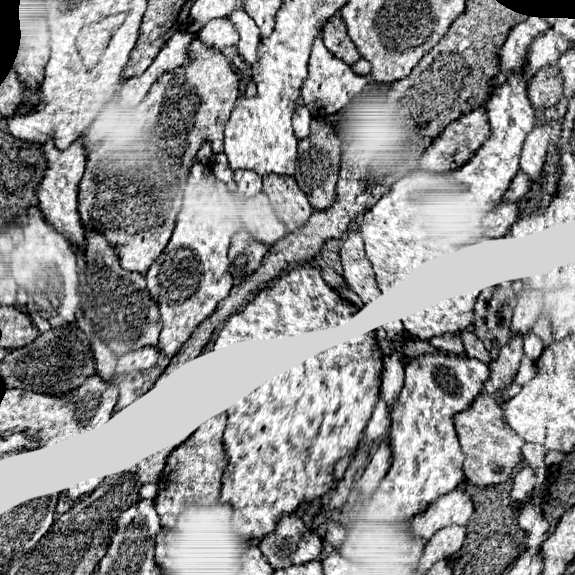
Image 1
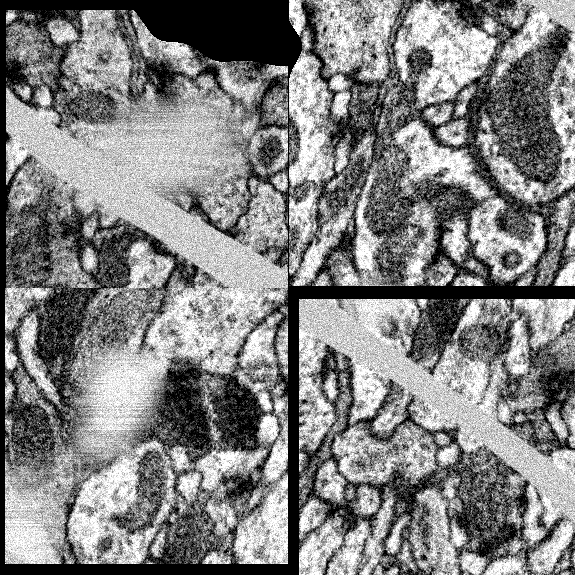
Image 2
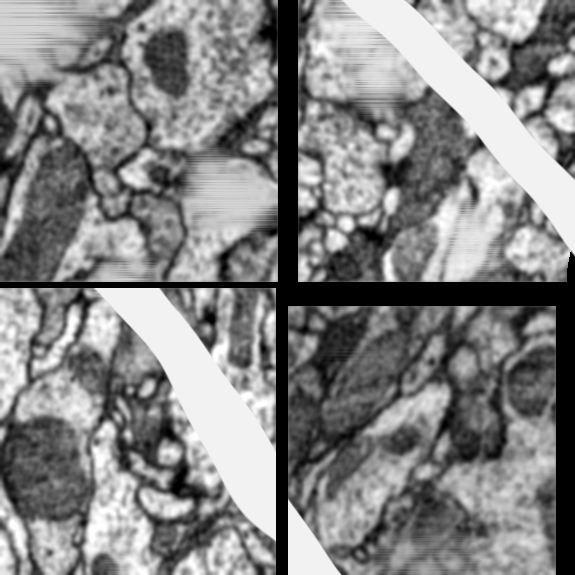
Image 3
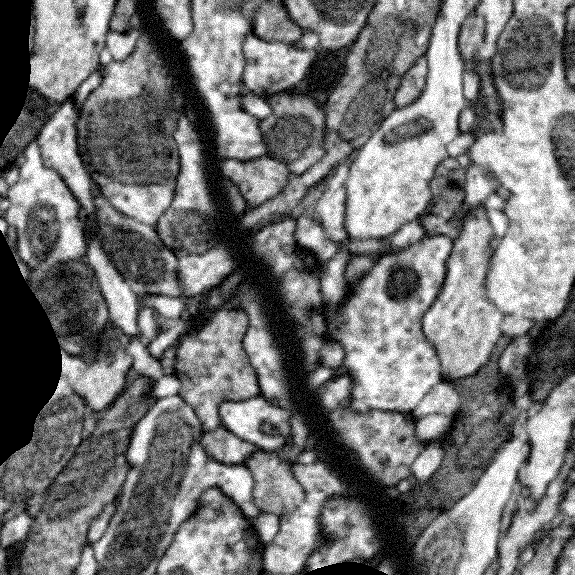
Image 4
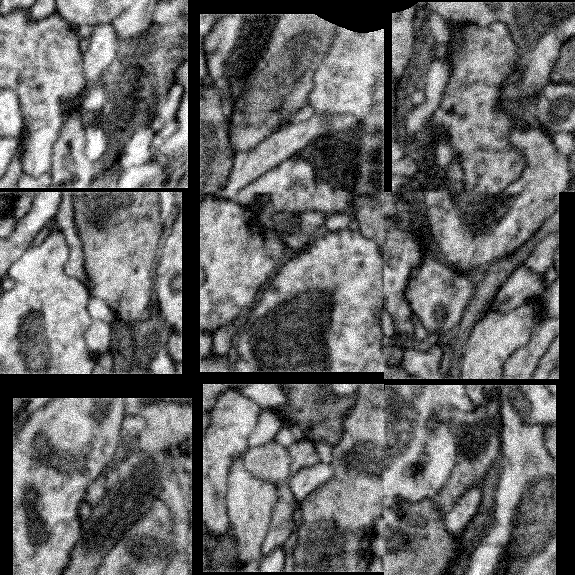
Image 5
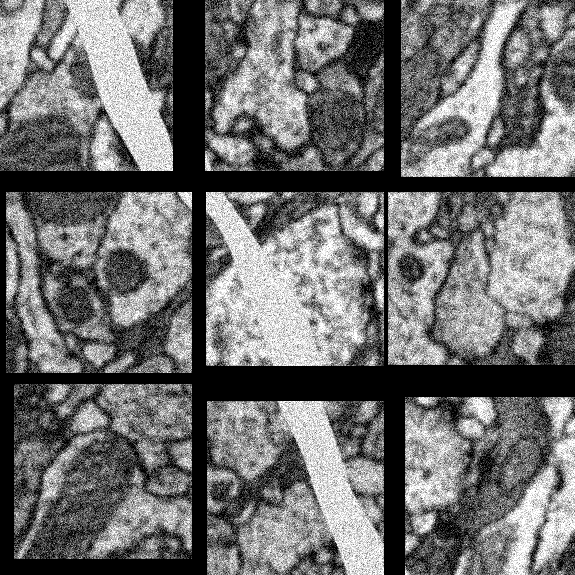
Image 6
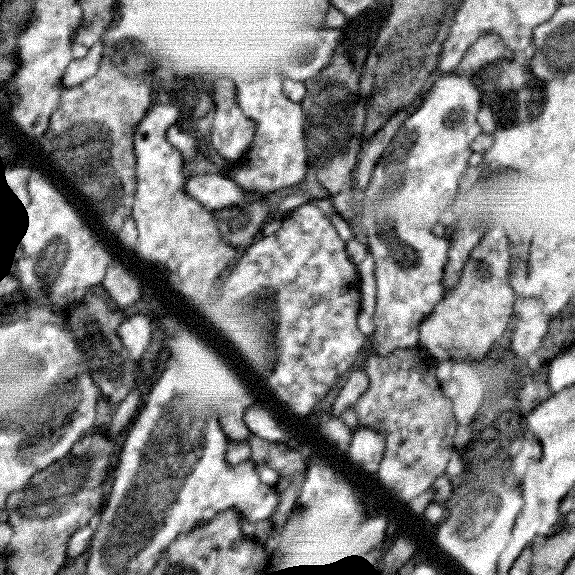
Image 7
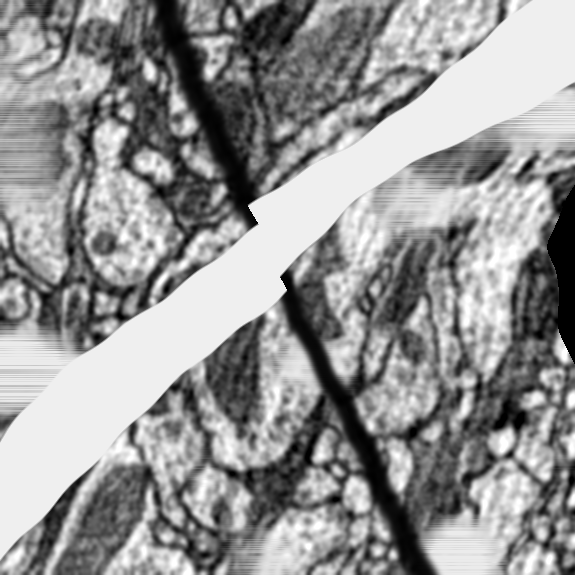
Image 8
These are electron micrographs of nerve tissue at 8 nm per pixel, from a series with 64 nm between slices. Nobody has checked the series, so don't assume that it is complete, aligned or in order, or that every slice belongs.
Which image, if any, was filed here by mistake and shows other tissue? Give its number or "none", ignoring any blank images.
none

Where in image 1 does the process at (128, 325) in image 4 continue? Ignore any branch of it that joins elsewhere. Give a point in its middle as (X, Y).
(107, 363)

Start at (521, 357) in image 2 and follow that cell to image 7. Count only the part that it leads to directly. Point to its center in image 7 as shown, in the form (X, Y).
(525, 307)

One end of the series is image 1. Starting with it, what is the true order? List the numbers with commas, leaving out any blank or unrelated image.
1, 4, 6, 3, 7, 8, 5, 2

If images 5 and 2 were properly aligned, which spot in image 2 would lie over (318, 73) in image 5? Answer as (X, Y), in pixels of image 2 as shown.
(139, 338)

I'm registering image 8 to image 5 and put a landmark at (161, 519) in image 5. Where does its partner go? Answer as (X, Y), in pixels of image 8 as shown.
(427, 315)

